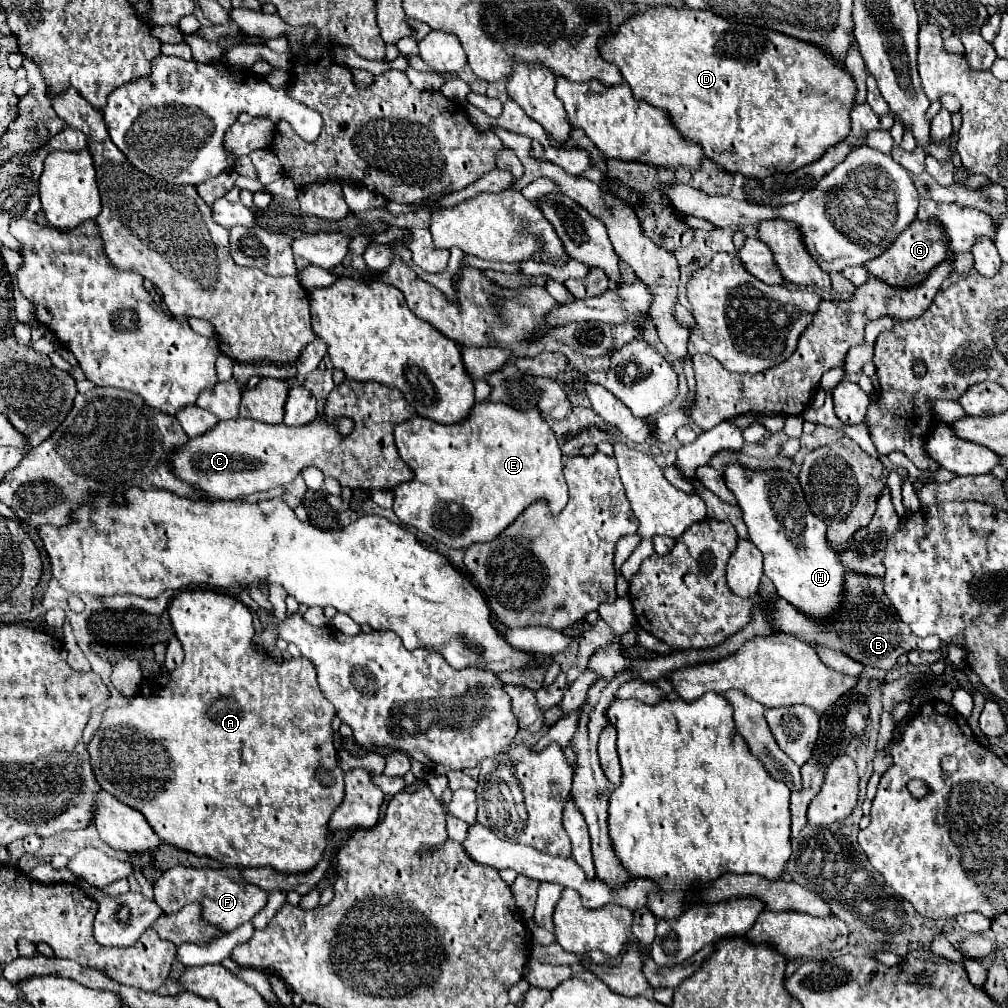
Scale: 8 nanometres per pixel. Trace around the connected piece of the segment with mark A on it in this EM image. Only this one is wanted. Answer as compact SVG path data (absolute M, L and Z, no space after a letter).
M210 589L182 591L172 599L168 613L170 613L174 633L184 647L184 661L180 667L176 667L170 673L144 679L136 697L132 697L128 705L104 711L104 719L88 745L96 781L100 783L102 789L112 793L118 801L138 809L146 817L154 833L162 841L178 849L190 851L194 855L206 855L226 865L238 865L238 867L270 865L282 873L310 871L322 859L322 853L328 841L326 825L330 821L330 815L342 803L342 797L344 797L344 773L336 759L336 749L334 749L332 729L330 729L330 723L336 711L318 689L314 665L310 665L310 661L306 661L304 657L276 663L265 652L254 649L252 637L256 631L252 623L254 621L252 611L232 595L214 593Z

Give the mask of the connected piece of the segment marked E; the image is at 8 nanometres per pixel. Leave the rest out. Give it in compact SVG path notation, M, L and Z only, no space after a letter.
M484 401L476 403L472 415L456 425L440 425L436 421L414 415L394 429L398 453L412 469L414 477L392 489L394 513L402 523L414 525L450 549L466 549L472 543L496 539L516 517L534 501L548 501L550 513L556 517L568 501L568 487L562 477L560 445L550 425L536 411L516 411L510 405Z

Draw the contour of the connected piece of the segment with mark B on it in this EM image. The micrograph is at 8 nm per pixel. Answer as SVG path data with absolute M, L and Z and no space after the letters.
M846 573L846 605L842 609L842 617L834 621L834 625L814 625L808 617L802 617L788 601L774 601L772 605L774 617L782 625L782 633L794 635L806 643L822 643L834 649L844 651L852 659L880 669L892 669L896 659L902 653L912 649L920 651L934 651L940 649L938 637L914 637L894 613L890 613L890 605L886 605L886 597L882 597L882 583L876 577L858 577L856 573Z

